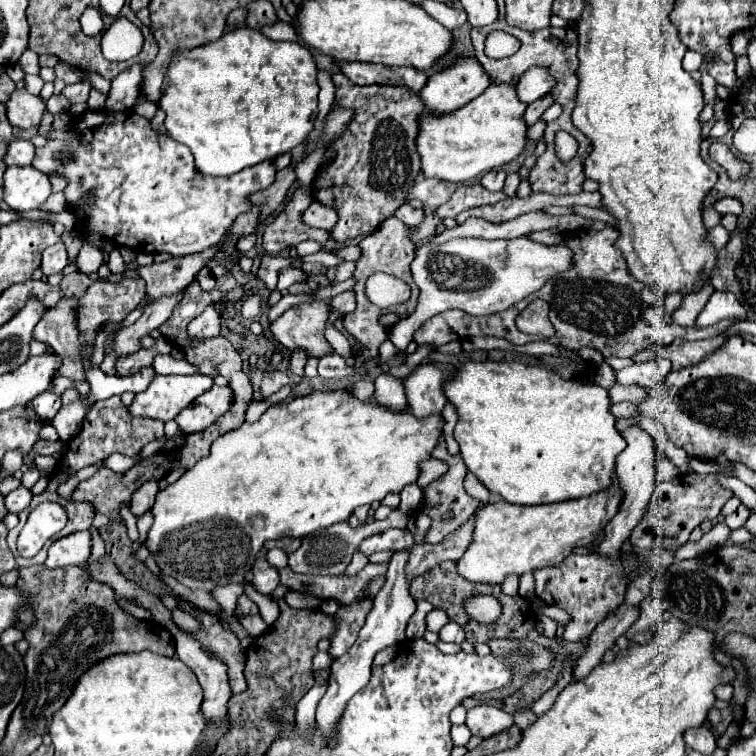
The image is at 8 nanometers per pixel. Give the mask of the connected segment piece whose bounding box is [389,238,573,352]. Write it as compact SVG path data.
M453 238L445 244L435 244L427 240L415 250L415 258L411 262L413 280L421 290L419 304L411 316L393 326L389 340L399 352L403 352L413 340L413 332L425 320L429 320L429 316L435 316L449 308L459 308L471 316L489 316L495 312L503 312L541 288L545 280L569 268L571 256L573 254L569 254L569 250L561 244L545 246L527 238Z

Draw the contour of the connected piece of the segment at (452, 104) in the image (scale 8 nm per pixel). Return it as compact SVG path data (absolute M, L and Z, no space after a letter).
M465 58L465 60L459 60L457 64L453 64L451 70L445 70L445 72L439 72L439 74L431 76L429 78L429 84L419 92L419 98L421 98L421 102L423 102L423 106L425 106L425 110L429 114L445 116L445 114L451 114L457 108L463 108L465 104L469 104L469 100L473 100L481 92L485 92L485 88L489 84L491 84L489 82L489 76L481 68L481 64L477 60Z

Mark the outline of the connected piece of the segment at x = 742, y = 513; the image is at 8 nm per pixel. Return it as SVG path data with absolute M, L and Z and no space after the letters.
M741 503L733 514L729 514L729 516L725 518L725 522L727 522L729 526L743 526L743 522L747 520L747 516L749 516L749 508Z

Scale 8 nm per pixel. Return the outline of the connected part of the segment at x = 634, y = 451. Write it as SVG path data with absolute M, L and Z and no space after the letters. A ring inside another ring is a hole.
M637 424L625 428L621 434L627 442L627 448L617 456L617 468L615 470L617 470L617 480L619 480L623 500L621 500L619 512L605 526L603 542L597 548L597 552L605 554L605 556L617 556L619 554L619 550L621 550L623 542L629 538L631 530L645 516L649 498L651 498L653 488L655 488L655 444L653 444L653 438L643 428L639 428Z

